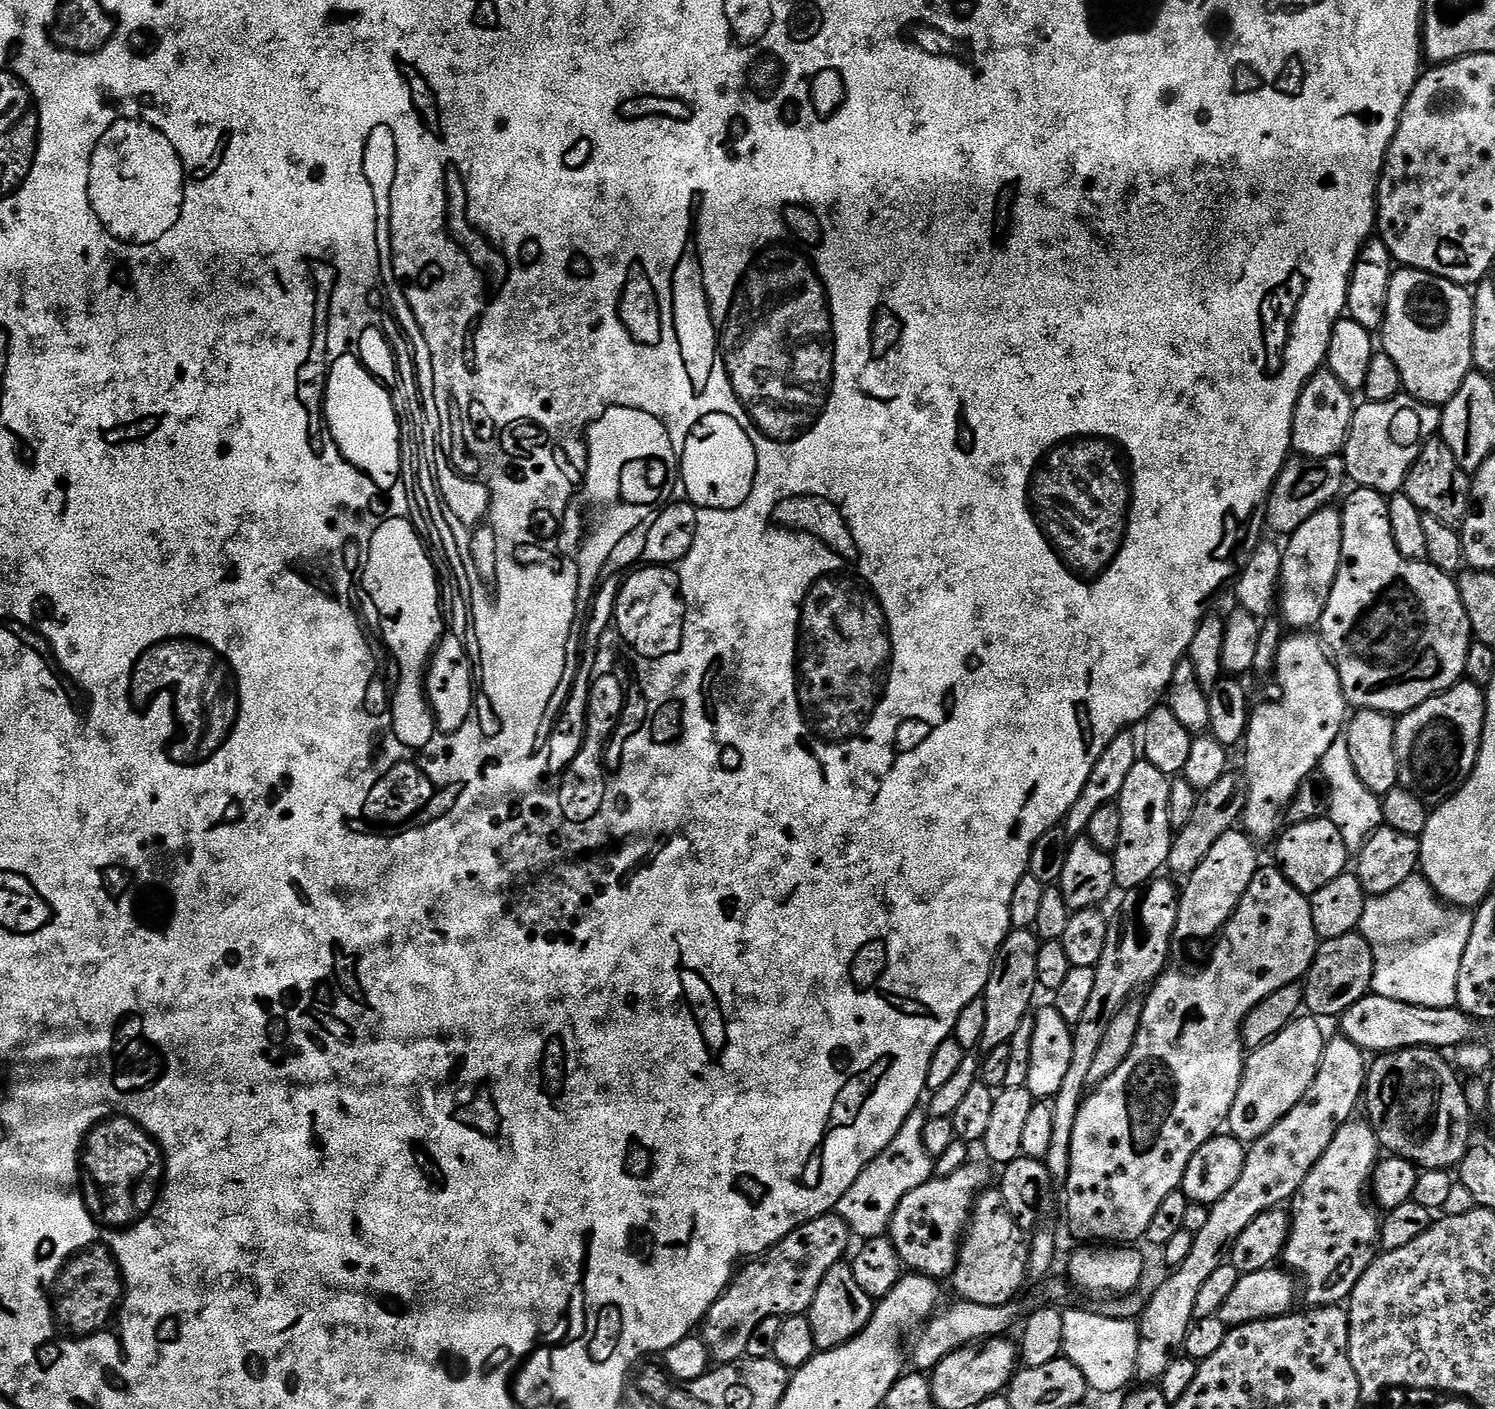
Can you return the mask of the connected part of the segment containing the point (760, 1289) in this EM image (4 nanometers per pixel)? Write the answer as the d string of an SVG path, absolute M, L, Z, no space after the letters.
M819 1216L798 1226L785 1240L767 1249L762 1258L753 1259L756 1261L749 1268L741 1267L702 1321L702 1339L709 1357L717 1365L743 1360L758 1322L766 1322L771 1316L783 1318L807 1313L814 1294L818 1294L818 1286L826 1278L826 1270L845 1259L848 1240L848 1224L840 1216Z

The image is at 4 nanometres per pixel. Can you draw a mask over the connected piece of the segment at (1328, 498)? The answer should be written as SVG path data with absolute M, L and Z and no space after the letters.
M1293 455L1284 464L1284 469L1278 474L1272 491L1269 494L1267 506L1267 527L1276 532L1290 534L1306 522L1318 510L1329 507L1332 500L1340 491L1345 491L1346 473L1344 470L1343 455L1327 456L1321 460L1315 460L1313 456Z

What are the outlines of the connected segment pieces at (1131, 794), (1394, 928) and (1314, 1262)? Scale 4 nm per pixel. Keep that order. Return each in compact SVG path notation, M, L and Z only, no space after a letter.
M1143 758L1137 760L1137 764L1127 765L1118 797L1122 814L1122 838L1115 852L1111 853L1111 858L1116 888L1120 890L1142 888L1148 881L1157 879L1168 863L1174 839L1168 809L1172 780L1166 774L1162 774L1158 766L1150 766L1148 760Z
M1420 874L1406 878L1406 882L1402 882L1398 890L1390 890L1390 894L1368 896L1364 902L1358 931L1366 938L1366 942L1370 942L1374 954L1372 992L1382 998L1410 1002L1414 1006L1457 1007L1458 970L1462 966L1466 942L1470 942L1472 917L1471 911L1441 900L1431 884Z
M1360 1118L1353 1119L1342 1125L1334 1134L1334 1142L1326 1146L1326 1154L1318 1158L1318 1162L1306 1174L1302 1186L1292 1197L1292 1229L1288 1235L1288 1245L1284 1247L1282 1260L1298 1277L1305 1305L1313 1308L1343 1305L1351 1297L1358 1278L1362 1278L1362 1274L1366 1274L1368 1267L1376 1261L1382 1216L1371 1203L1368 1205L1364 1201L1364 1191L1369 1191L1372 1174L1381 1156L1382 1149L1371 1124Z

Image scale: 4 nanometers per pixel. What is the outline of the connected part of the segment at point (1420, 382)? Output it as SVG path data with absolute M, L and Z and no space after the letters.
M1400 266L1390 278L1390 290L1384 303L1384 324L1378 329L1382 351L1390 354L1398 368L1403 391L1423 404L1443 406L1458 386L1473 371L1472 367L1472 292L1463 284L1455 284L1441 276L1431 276L1417 268Z

